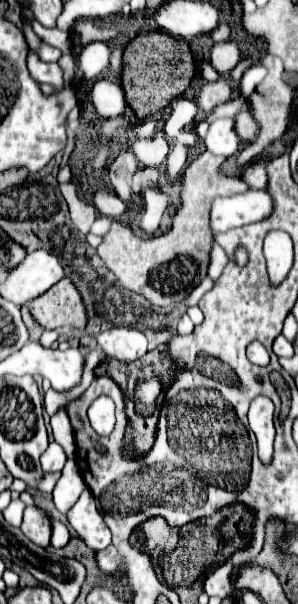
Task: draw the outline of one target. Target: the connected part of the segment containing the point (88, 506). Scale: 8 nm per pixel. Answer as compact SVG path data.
M85 489L79 501L67 511L67 519L87 547L91 547L93 551L101 551L109 547L111 531L103 523L103 515L99 513L95 497L89 489Z

